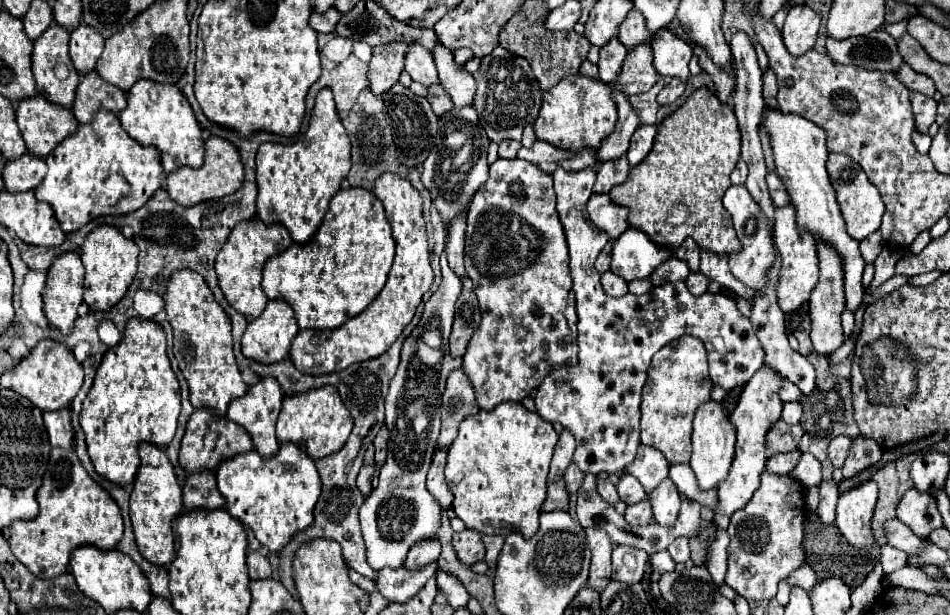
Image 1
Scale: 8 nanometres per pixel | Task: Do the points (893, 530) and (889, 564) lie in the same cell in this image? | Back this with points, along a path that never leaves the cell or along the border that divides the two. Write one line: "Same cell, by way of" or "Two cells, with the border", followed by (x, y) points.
Two cells, with the border (885, 544), (891, 545), (892, 547), (899, 549), (900, 551), (904, 551), (904, 553), (907, 553), (907, 556)

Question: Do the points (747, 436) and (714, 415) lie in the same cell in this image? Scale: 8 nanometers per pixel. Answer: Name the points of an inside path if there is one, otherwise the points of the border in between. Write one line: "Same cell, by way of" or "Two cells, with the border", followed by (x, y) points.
Two cells, with the border (717, 489), (719, 484), (722, 484), (723, 480), (727, 479), (735, 455), (736, 432), (735, 427), (732, 427), (730, 423), (728, 415)

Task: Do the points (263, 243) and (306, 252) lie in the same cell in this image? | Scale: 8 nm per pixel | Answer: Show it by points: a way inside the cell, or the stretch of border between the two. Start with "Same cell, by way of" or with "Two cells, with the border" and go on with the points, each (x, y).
Two cells, with the border (269, 300), (262, 289), (263, 266), (270, 257), (285, 251), (293, 242)

